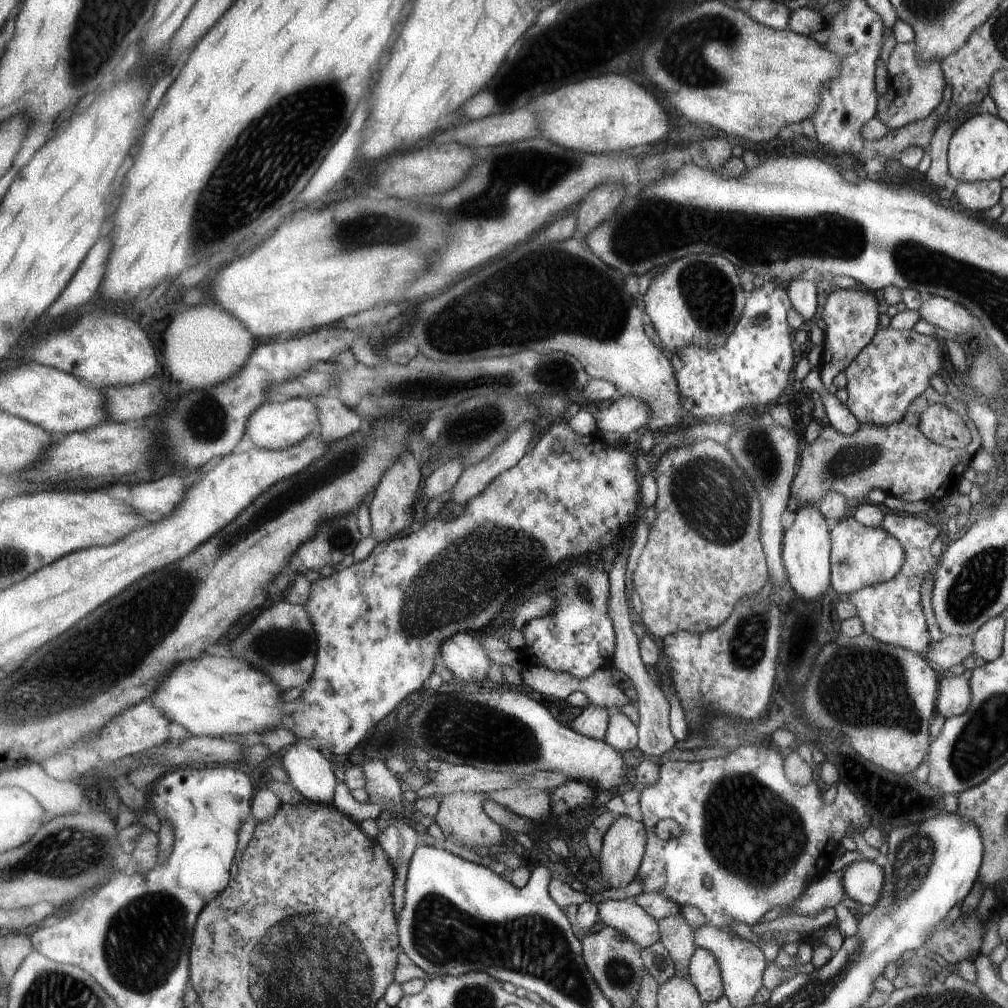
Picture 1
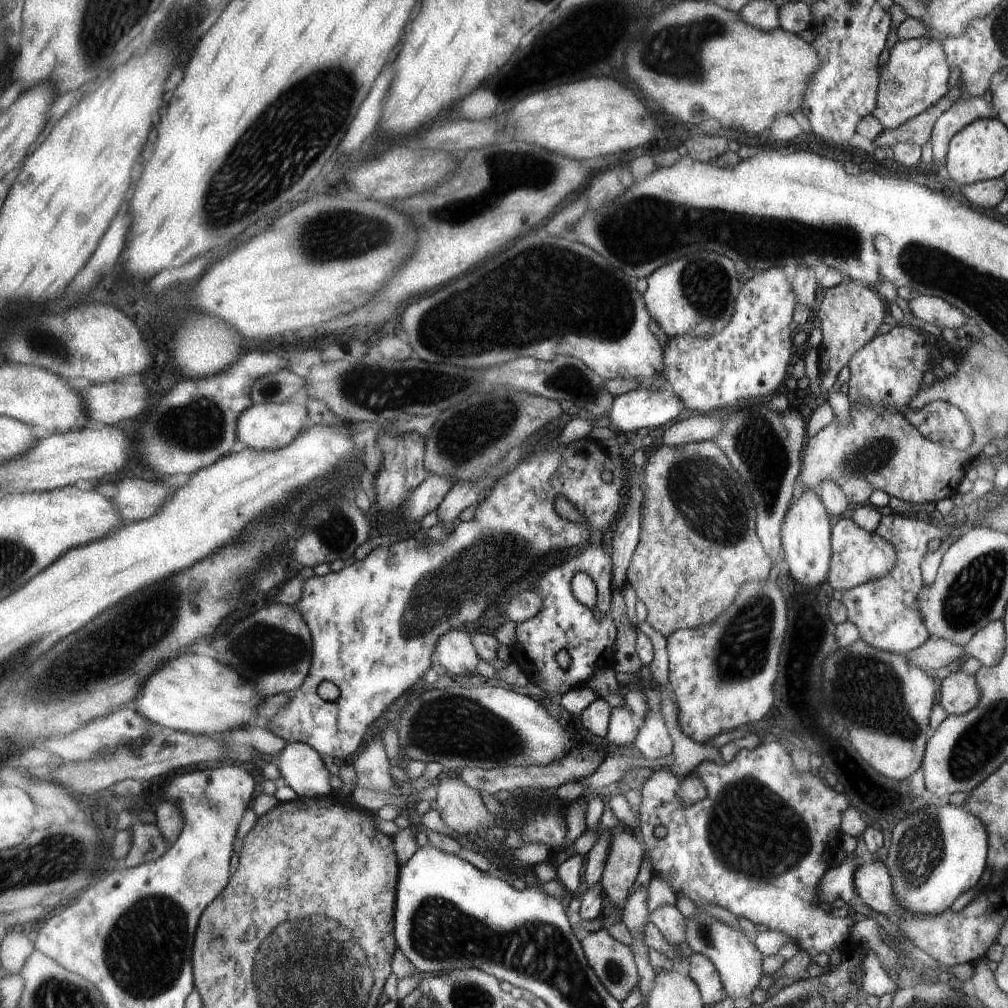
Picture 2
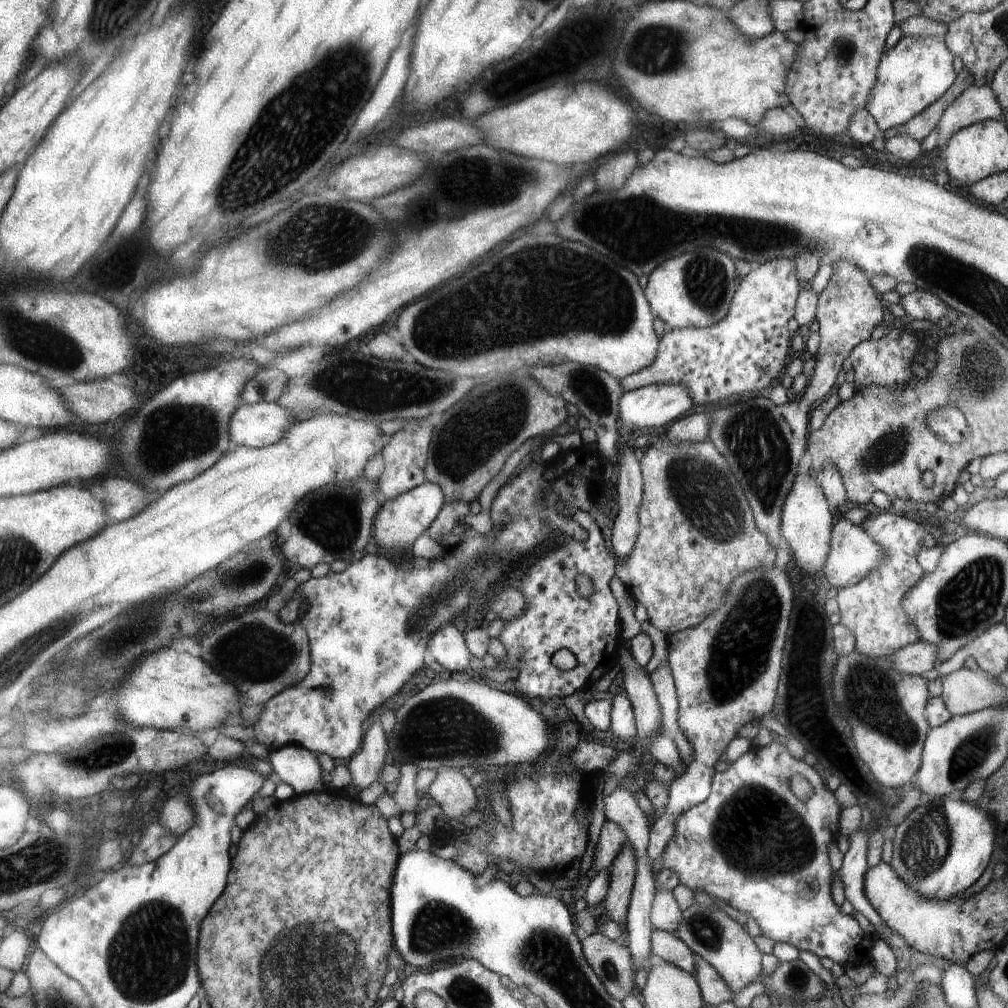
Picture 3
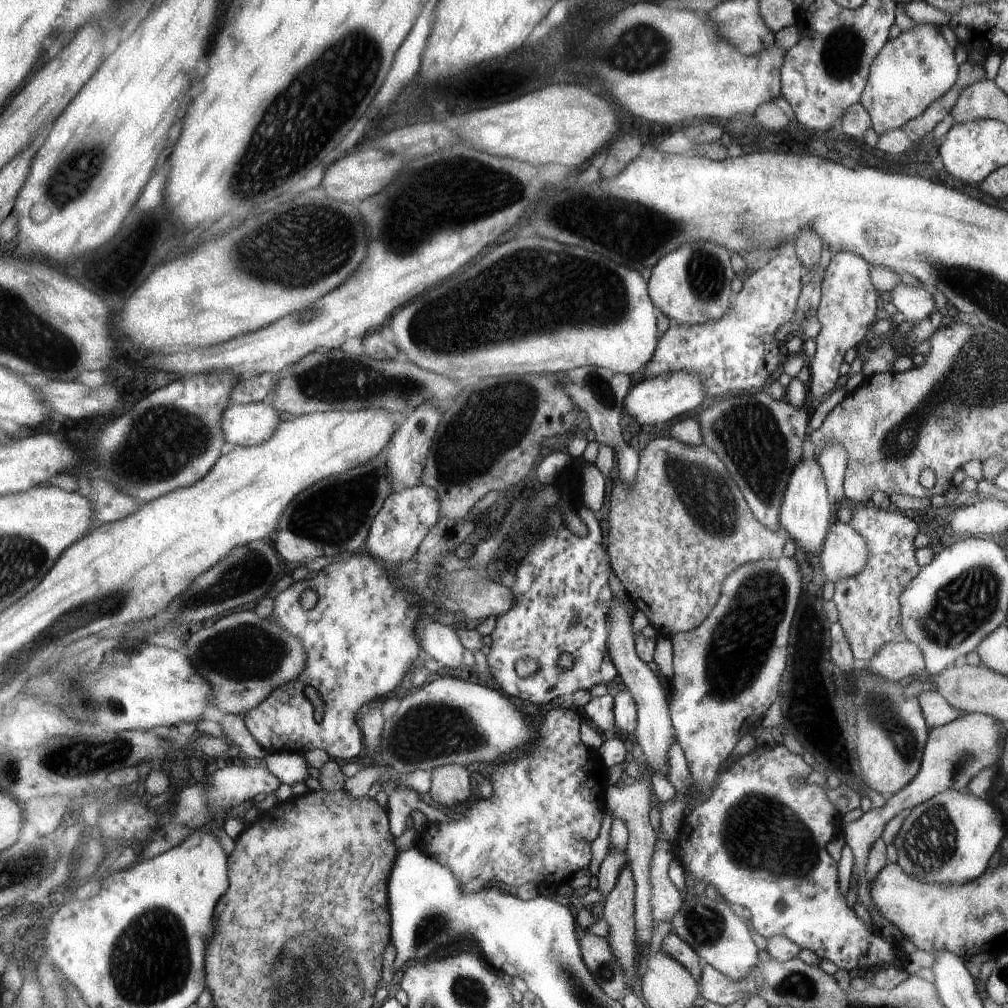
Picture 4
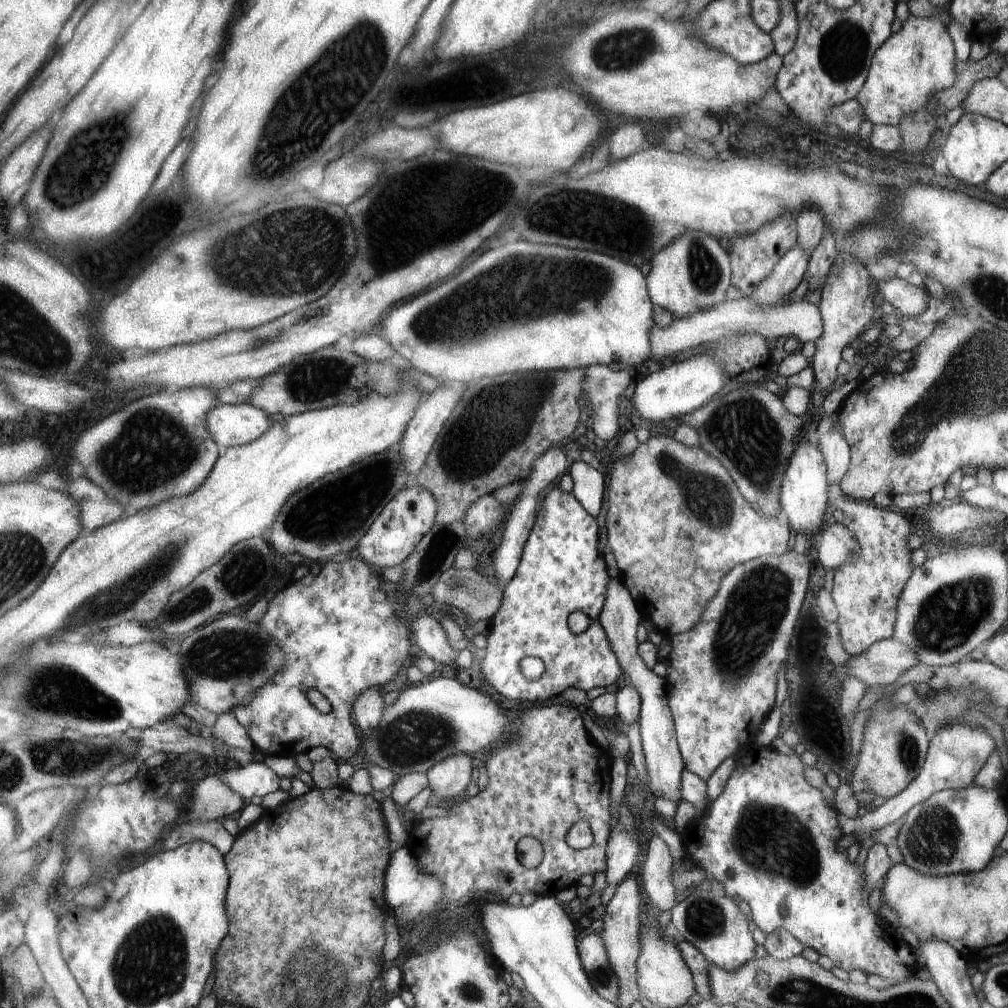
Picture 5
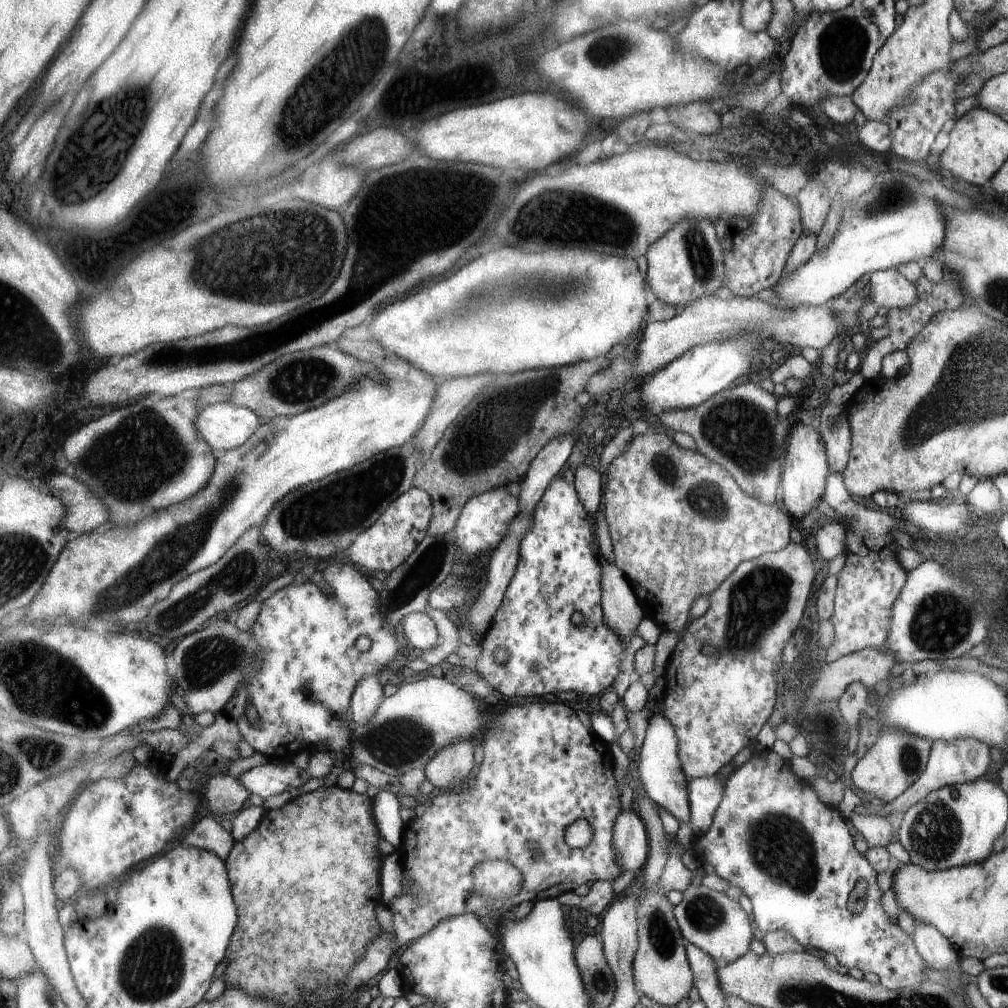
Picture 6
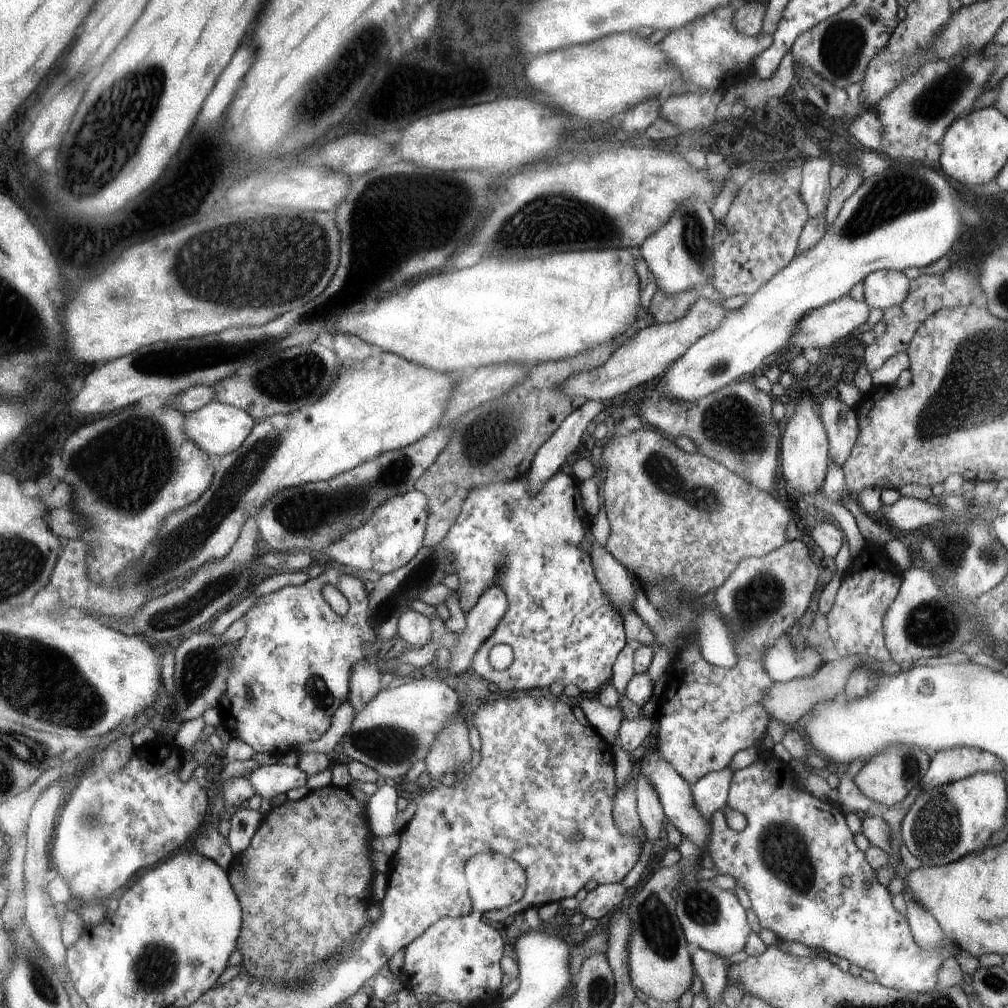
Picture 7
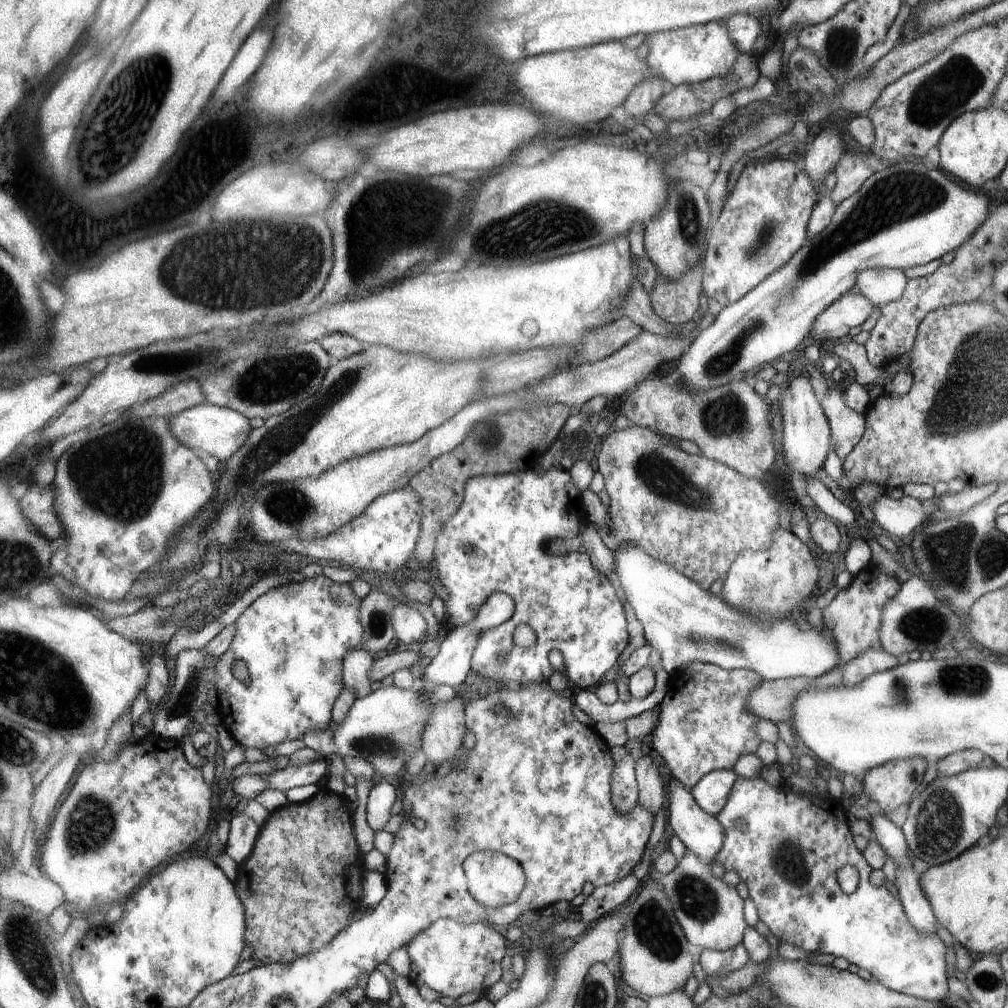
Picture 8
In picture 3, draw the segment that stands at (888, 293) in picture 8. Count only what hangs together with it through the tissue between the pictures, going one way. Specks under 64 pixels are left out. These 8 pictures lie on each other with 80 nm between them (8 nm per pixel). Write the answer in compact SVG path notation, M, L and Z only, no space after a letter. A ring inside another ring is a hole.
M915 289L914 292L900 296L899 304L903 306L905 314L909 314L915 320L929 320L931 323L936 323L939 318L945 316L950 320L957 318L956 312L928 290Z

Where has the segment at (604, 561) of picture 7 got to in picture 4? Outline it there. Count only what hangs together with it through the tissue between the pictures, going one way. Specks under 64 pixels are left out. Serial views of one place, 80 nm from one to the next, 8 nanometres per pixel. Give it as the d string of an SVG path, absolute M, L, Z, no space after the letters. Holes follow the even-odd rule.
M613 599L606 614L608 621L608 649L612 654L613 664L616 664L620 672L620 678L627 690L631 693L636 706L636 727L633 730L634 740L638 744L638 752L645 760L646 765L666 776L668 765L666 764L666 752L674 739L673 728L668 711L667 698L664 695L658 676L649 670L646 663L641 662L636 655L634 642L635 636L631 632L629 623L632 615L627 608L617 599Z

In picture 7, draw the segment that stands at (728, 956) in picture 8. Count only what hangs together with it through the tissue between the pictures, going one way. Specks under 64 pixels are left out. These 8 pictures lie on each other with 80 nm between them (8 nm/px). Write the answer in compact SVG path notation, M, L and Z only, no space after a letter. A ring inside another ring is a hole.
M696 949L692 954L693 970L697 973L702 981L702 991L704 992L707 1002L711 1007L722 1004L721 993L725 990L728 980L726 972L731 963L735 963L734 958L720 957L703 949Z

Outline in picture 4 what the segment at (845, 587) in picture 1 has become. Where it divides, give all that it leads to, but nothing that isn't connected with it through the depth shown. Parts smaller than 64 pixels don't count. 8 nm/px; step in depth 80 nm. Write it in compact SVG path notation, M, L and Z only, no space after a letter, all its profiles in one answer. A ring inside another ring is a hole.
M835 521L817 556L826 580L835 584L864 570L868 562L868 541L851 524Z

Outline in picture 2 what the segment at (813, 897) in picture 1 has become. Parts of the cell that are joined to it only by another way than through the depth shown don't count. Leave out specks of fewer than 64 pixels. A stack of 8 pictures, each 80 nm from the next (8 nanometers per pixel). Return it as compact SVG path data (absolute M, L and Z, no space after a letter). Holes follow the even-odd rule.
M845 860L841 864L830 868L830 870L820 880L816 896L821 901L829 905L836 898L840 898L845 903L851 902L856 896L854 891L855 872L859 868L861 861Z

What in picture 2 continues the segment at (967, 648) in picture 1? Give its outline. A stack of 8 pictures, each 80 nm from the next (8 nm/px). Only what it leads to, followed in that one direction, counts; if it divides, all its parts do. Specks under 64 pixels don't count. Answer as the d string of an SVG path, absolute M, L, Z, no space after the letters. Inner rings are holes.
M930 638L920 647L905 654L910 665L931 672L955 661L962 654L964 645L942 638Z

